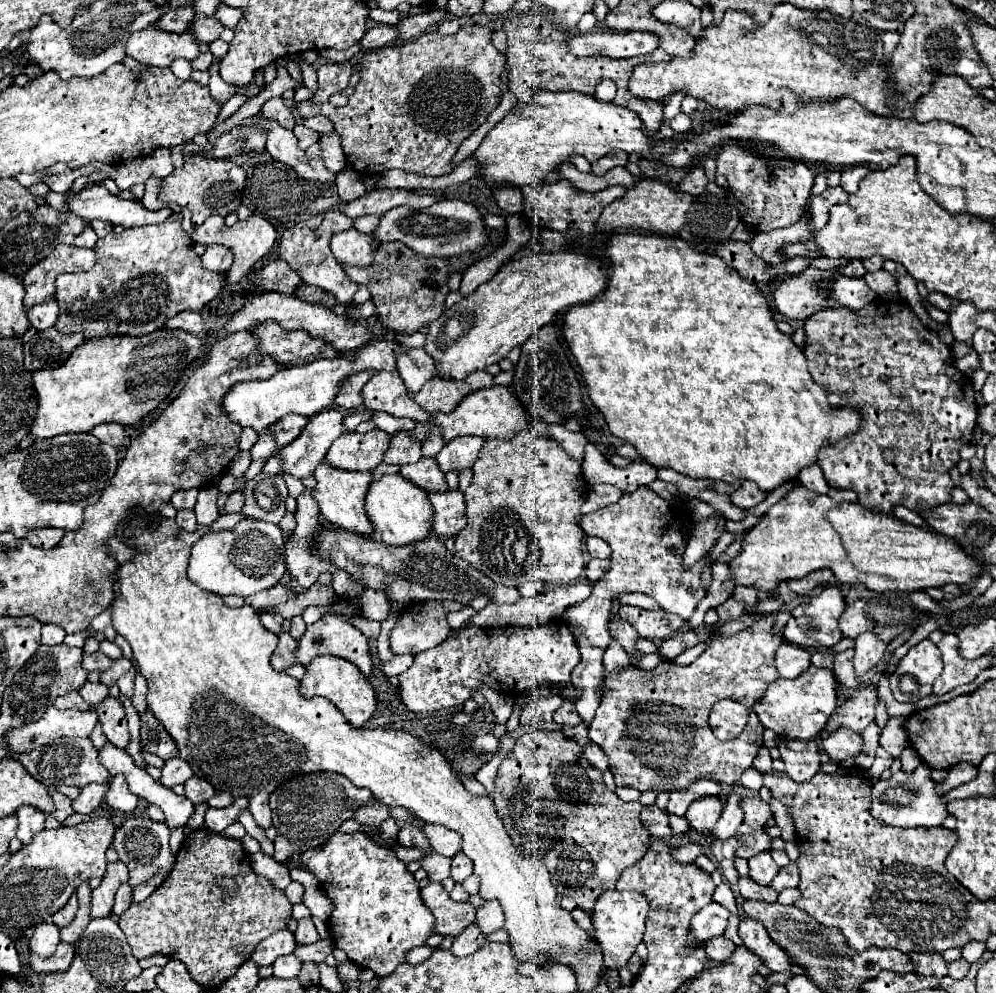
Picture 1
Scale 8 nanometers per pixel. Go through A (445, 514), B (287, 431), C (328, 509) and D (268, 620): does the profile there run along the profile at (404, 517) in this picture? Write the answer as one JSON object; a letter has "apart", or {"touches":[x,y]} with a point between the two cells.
{"A":{"touches":[432,513]},"B":"apart","C":{"touches":[365,509]},"D":"apart"}

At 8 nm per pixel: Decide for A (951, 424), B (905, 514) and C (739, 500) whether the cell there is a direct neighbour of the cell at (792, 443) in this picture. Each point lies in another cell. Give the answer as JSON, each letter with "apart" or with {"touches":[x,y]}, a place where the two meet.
{"A":{"touches":[844,436]},"B":"apart","C":{"touches":[756,484]}}

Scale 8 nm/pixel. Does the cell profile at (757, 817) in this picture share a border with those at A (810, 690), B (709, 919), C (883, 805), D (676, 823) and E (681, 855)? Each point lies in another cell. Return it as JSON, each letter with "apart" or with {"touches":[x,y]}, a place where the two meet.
{"A":"apart","B":"apart","C":"apart","D":"apart","E":"apart"}

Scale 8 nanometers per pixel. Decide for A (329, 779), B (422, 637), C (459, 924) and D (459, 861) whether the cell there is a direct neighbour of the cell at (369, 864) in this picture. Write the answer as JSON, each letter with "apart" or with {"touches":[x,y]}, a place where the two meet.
{"A":{"touches":[311,848]},"B":"apart","C":{"touches":[429,910]},"D":"apart"}

